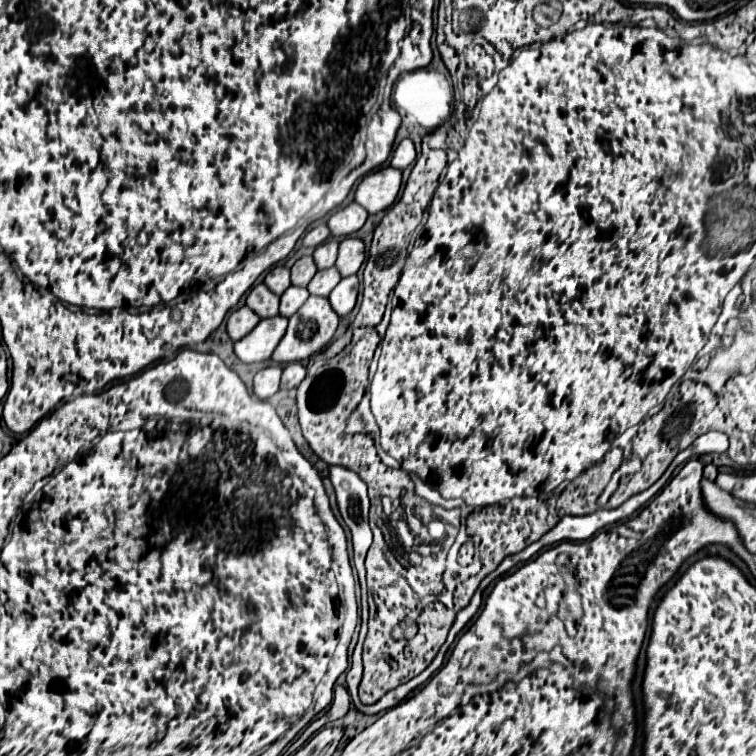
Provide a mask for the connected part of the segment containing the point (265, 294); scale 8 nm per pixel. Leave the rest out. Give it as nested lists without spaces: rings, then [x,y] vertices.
[[[257,284],[247,296],[247,306],[253,308],[253,312],[257,312],[261,318],[271,318],[279,314],[279,296],[273,294],[265,284]]]

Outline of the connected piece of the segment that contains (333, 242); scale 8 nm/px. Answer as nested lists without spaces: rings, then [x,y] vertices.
[[[331,238],[325,244],[321,244],[321,246],[315,248],[313,260],[315,260],[315,264],[317,264],[319,270],[329,268],[329,266],[335,264],[335,260],[337,260],[337,246],[339,246],[339,240],[337,238]]]

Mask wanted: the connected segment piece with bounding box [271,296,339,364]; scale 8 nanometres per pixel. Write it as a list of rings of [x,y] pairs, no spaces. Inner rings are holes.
[[[309,296],[307,302],[299,308],[299,312],[289,318],[289,328],[283,340],[279,342],[279,346],[275,348],[271,360],[277,364],[289,364],[289,362],[301,362],[301,360],[311,358],[313,354],[321,352],[333,340],[337,324],[339,324],[339,316],[331,308],[329,300],[323,296]]]

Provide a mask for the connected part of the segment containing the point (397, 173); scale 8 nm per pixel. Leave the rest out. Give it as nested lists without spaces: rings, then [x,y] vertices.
[[[383,166],[367,174],[355,190],[355,202],[359,202],[369,214],[387,210],[401,188],[401,170],[393,166]]]

